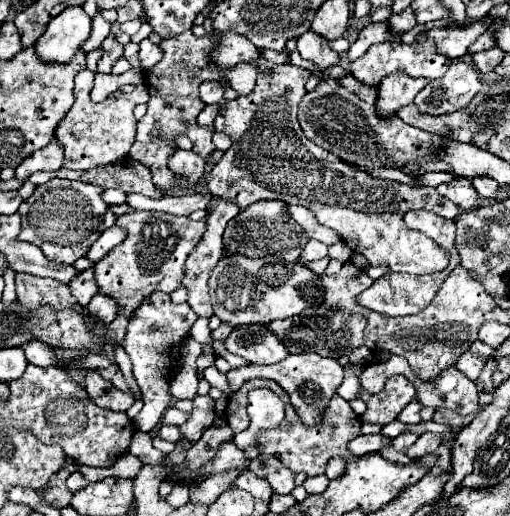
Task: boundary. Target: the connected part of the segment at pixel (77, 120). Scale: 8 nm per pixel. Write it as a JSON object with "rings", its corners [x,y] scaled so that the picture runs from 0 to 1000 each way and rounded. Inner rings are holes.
{"rings":[[[173,134],[147,147],[147,202],[139,205],[139,213],[124,225],[124,233],[108,248],[108,271],[116,271],[116,279],[127,291],[124,322],[139,326],[139,329],[171,329],[182,322],[229,314],[251,302],[253,287],[265,267],[265,240],[269,240],[269,233],[261,225],[261,209],[269,202],[280,202],[292,194],[288,171],[269,167],[253,182],[225,178],[214,190],[206,190],[202,198],[182,202],[175,194],[175,172],[182,169],[184,149],[186,141]]]}

